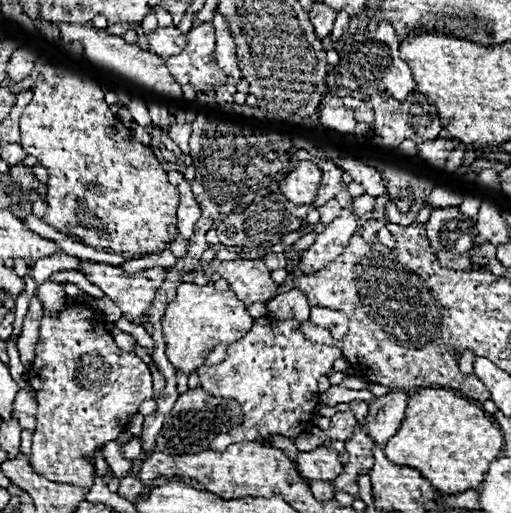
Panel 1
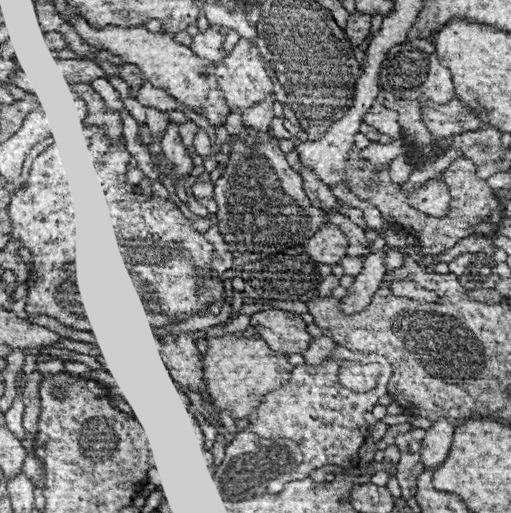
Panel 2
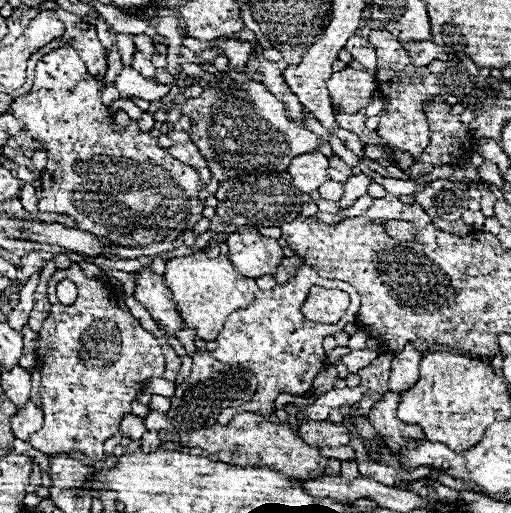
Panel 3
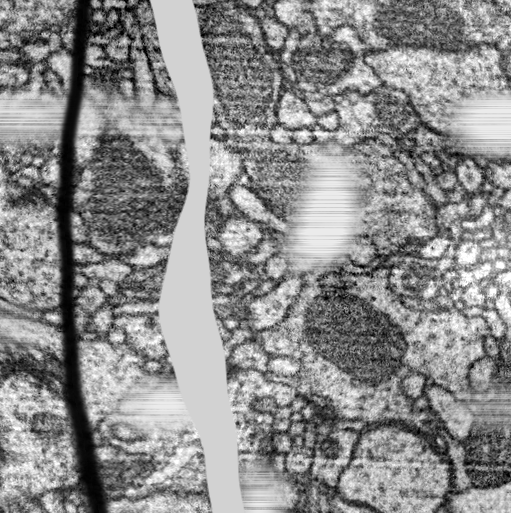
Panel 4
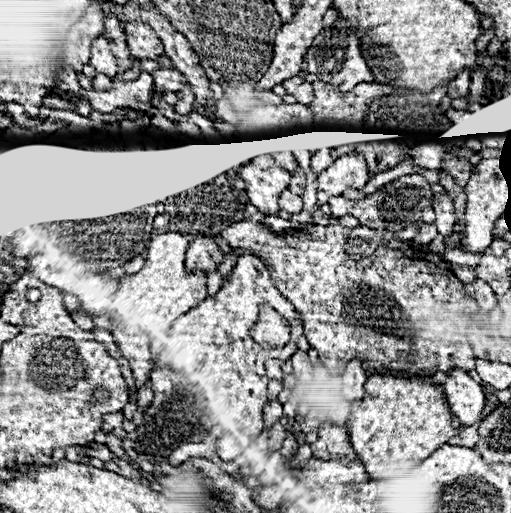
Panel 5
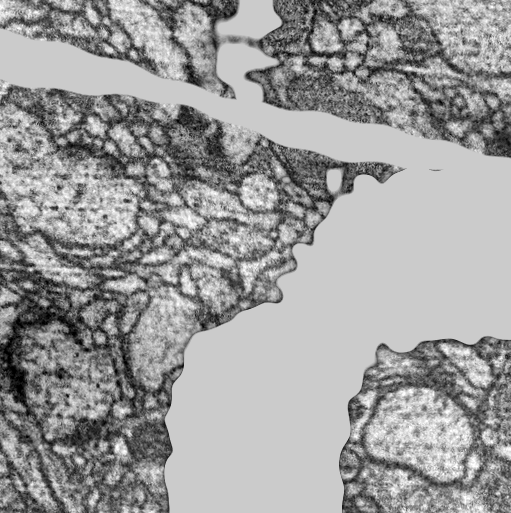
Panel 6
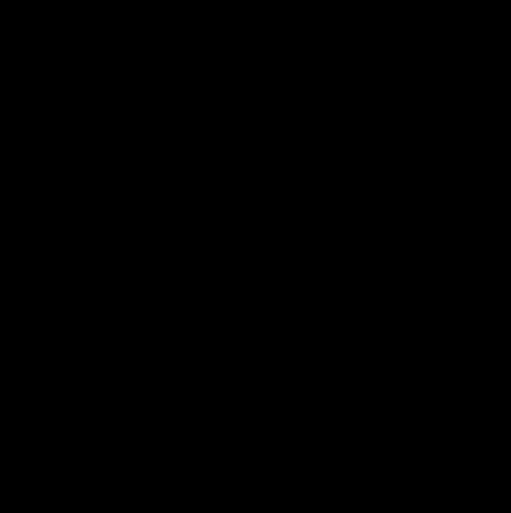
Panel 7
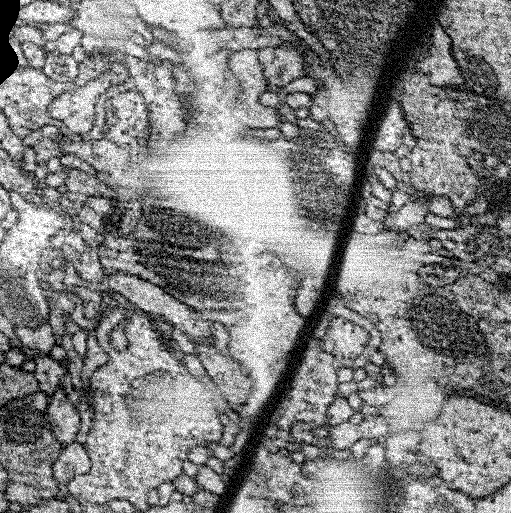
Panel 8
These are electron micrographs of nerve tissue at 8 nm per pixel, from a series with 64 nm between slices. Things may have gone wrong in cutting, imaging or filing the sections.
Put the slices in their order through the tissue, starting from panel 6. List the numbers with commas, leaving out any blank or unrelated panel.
6, 4, 1, 2, 3, 8, 5

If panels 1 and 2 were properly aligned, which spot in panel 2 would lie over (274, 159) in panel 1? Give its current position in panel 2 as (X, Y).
(295, 216)

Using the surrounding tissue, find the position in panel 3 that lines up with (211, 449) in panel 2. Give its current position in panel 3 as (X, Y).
(168, 375)

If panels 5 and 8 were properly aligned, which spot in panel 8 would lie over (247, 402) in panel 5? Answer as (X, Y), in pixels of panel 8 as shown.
(316, 401)

